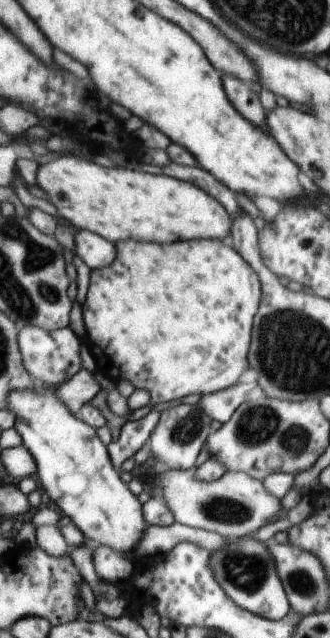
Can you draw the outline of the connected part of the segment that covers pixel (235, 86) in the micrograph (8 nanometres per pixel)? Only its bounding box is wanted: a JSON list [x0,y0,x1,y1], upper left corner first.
[225,77,265,129]

